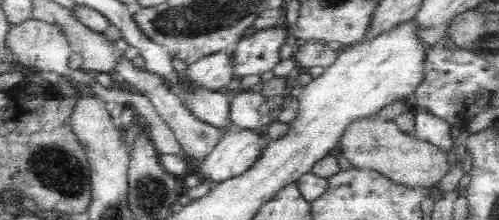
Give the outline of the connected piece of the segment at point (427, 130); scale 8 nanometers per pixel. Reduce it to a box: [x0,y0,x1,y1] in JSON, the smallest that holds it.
[414,109,453,156]

